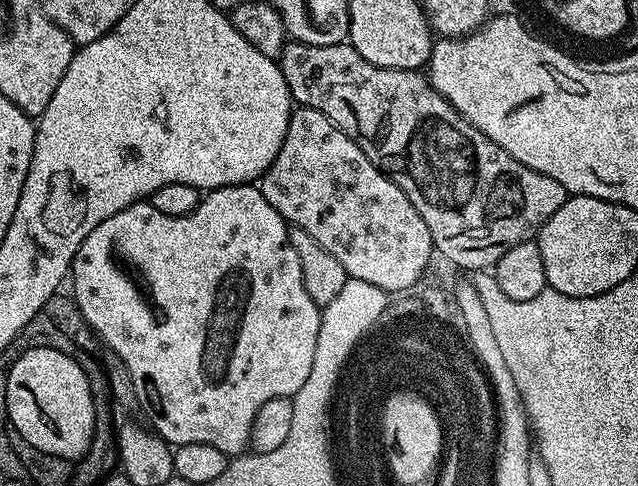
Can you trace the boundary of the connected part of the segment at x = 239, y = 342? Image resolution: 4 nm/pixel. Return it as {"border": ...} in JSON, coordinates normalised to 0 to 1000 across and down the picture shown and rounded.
{"border":[[[390,379],[324,393],[304,436],[288,449],[260,444],[232,412],[212,416],[204,428],[160,453],[160,461],[154,461],[154,469],[147,469],[147,477],[129,494],[113,537],[110,605],[127,638],[133,673],[139,681],[144,677],[171,722],[191,737],[197,765],[204,765],[204,782],[210,782],[215,821],[232,842],[237,883],[271,920],[335,914],[335,922],[350,934],[381,936],[395,905],[395,874],[404,856],[404,840],[411,840],[417,823],[456,819],[467,798],[473,798],[473,790],[480,790],[480,774],[486,774],[486,757],[492,751],[492,716],[498,716],[505,638],[492,626],[492,617],[486,617],[480,584],[473,584],[473,543],[467,543],[467,519],[461,519],[461,502],[455,502],[451,492],[453,471],[445,447],[423,428],[423,412],[411,403],[406,381]]]}

